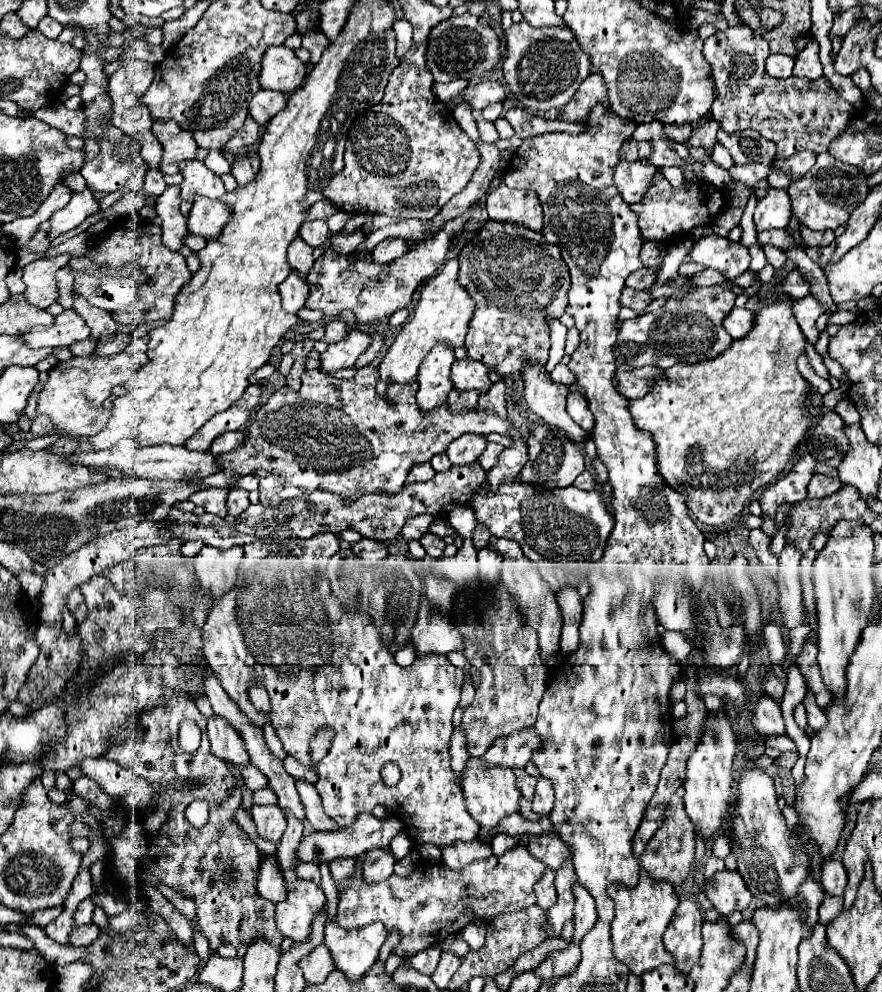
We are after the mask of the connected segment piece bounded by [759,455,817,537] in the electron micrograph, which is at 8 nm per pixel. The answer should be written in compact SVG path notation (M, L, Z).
M803 455L791 467L789 473L785 473L775 483L771 483L767 489L761 491L761 495L759 495L759 503L763 509L761 531L767 537L775 537L779 531L777 519L775 519L777 507L783 503L797 503L807 497L807 483L813 477L815 465L817 465L817 461L811 455Z

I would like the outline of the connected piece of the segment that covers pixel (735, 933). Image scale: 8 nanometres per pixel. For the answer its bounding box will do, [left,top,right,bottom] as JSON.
[731,921,759,969]

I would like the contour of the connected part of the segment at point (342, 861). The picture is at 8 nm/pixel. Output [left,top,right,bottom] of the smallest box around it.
[329,857,355,887]

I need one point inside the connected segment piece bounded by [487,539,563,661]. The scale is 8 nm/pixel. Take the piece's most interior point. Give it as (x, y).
(519, 576)

